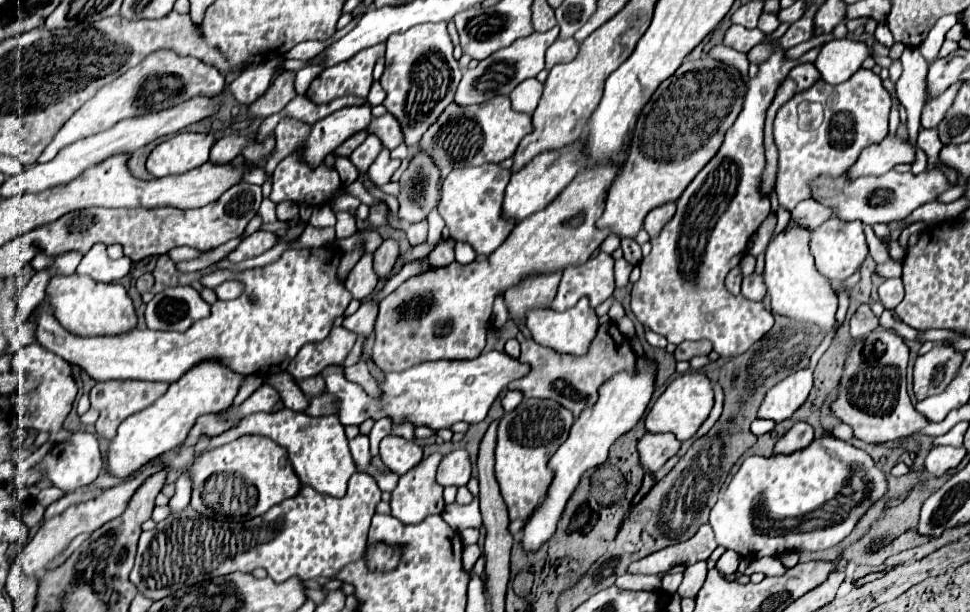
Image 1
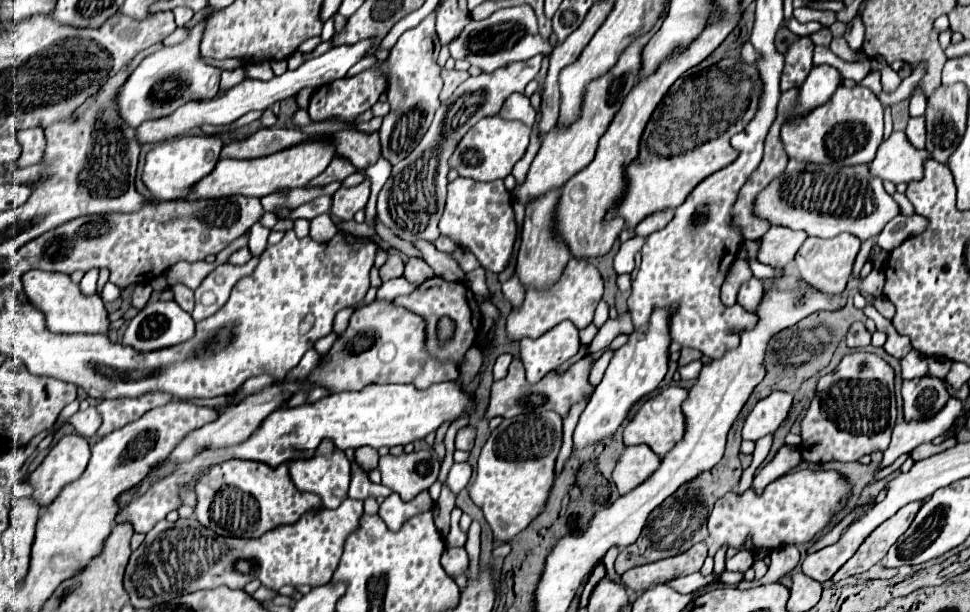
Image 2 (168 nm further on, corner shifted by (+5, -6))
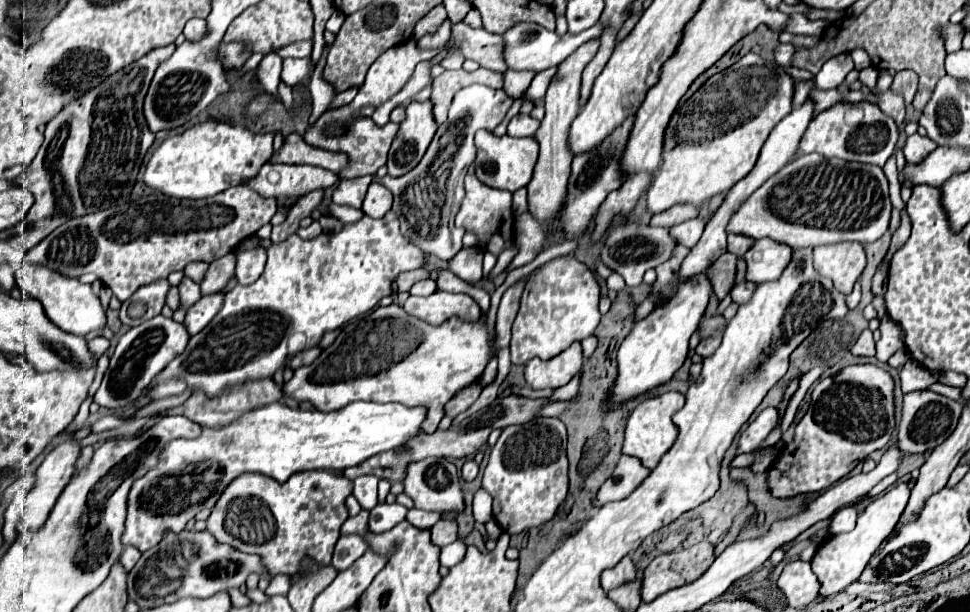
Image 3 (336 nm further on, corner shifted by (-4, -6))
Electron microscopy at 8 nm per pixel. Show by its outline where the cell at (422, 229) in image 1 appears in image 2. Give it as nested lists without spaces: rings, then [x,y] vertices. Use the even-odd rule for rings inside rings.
[[[410,257],[406,261],[406,269],[404,269],[404,277],[416,285],[424,283],[426,279],[430,279],[434,275],[432,267],[422,259],[422,257]]]

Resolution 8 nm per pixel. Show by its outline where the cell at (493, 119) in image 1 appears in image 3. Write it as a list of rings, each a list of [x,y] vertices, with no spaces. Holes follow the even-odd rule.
[[[477,133],[477,159],[475,159],[475,175],[493,189],[503,189],[509,193],[515,193],[521,187],[527,187],[527,183],[533,177],[533,167],[537,163],[537,141],[533,137],[513,139],[509,135],[495,137],[493,133]]]

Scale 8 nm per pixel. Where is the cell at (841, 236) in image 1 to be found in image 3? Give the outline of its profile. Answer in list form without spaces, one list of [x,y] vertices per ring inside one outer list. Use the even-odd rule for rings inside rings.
[[[835,243],[815,247],[813,259],[817,273],[829,277],[833,285],[845,295],[851,293],[855,281],[867,265],[861,243]]]

